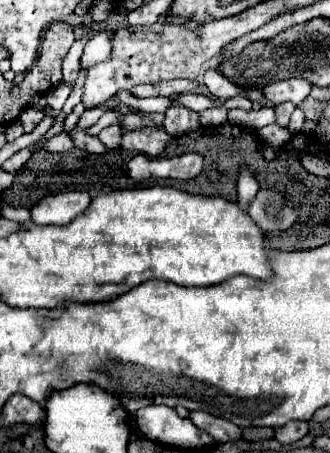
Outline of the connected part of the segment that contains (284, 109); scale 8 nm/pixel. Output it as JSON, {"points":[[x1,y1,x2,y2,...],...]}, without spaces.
{"points":[[285,102,285,104,275,106,275,122,277,122,279,126,285,126,285,128,287,128,293,110,295,110,295,106,293,106,291,102]]}

